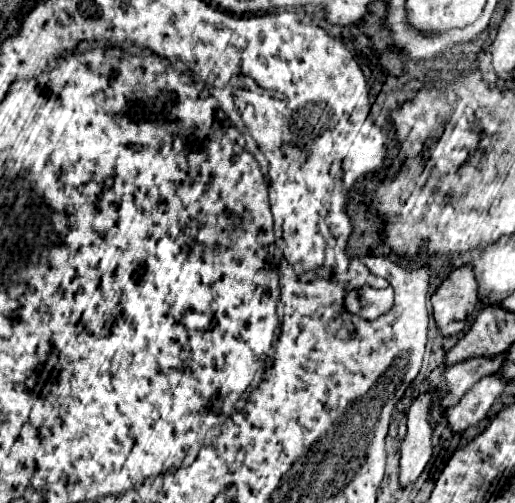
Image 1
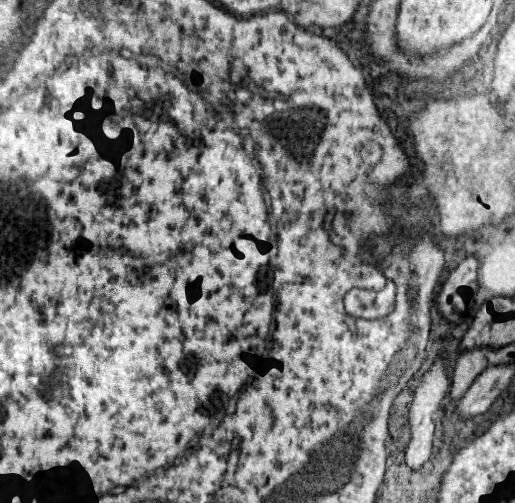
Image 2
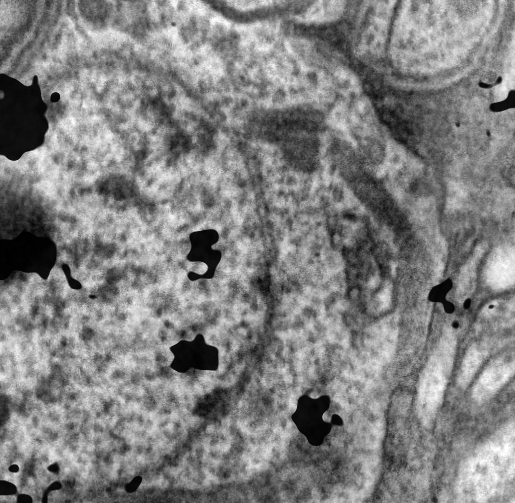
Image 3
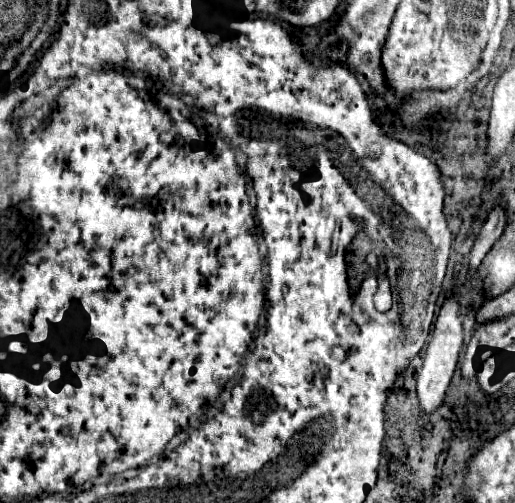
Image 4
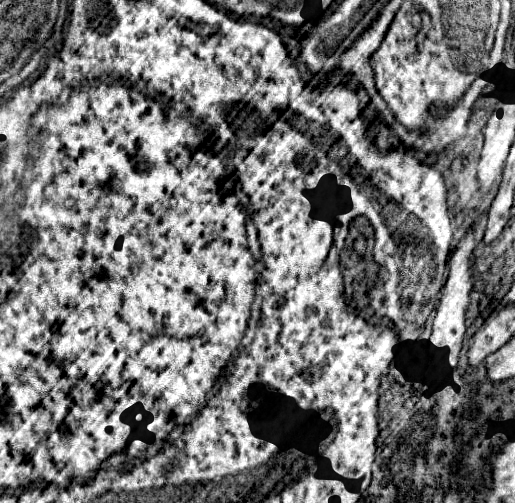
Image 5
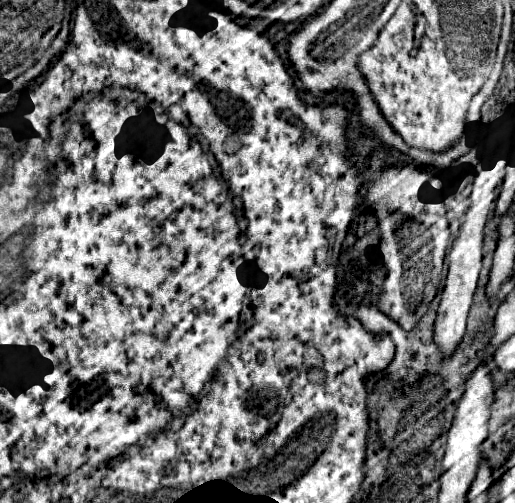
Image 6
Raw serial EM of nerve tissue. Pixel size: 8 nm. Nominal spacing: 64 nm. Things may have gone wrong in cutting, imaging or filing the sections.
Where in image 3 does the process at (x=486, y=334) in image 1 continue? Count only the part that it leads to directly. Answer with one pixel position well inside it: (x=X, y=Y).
(x=508, y=313)

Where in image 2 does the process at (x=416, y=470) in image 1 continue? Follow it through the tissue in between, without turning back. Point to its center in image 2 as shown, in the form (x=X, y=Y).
(x=428, y=398)

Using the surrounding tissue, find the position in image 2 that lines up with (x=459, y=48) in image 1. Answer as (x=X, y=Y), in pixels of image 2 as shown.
(x=459, y=48)

